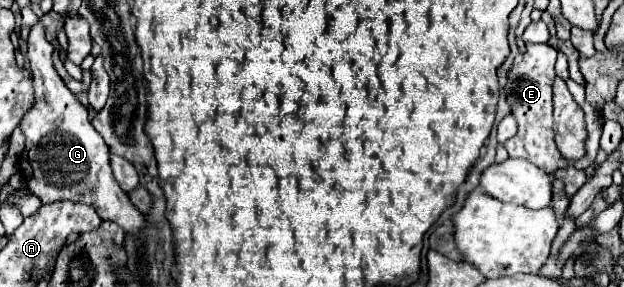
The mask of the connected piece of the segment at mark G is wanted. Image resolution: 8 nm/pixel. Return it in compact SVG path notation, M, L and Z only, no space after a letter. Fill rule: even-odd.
M36 23L28 37L28 61L34 75L36 105L24 115L20 127L26 135L26 149L20 155L18 165L24 173L28 187L42 203L54 201L80 201L92 205L102 219L118 223L128 233L138 233L144 227L140 211L122 193L110 169L110 149L92 127L88 109L80 99L64 85L52 65L54 47L44 37L42 23Z

